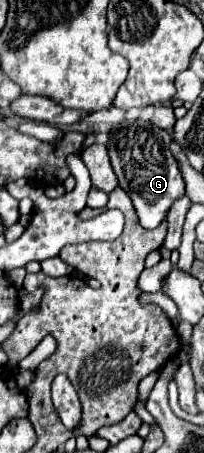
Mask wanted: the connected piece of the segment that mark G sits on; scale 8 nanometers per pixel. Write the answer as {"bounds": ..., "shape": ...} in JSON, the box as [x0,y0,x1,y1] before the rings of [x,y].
{"bounds":[108,120,184,228],"shape":[[[124,120],[116,124],[108,136],[108,156],[120,186],[132,198],[140,224],[144,228],[156,228],[164,220],[172,202],[184,194],[180,164],[176,164],[176,158],[170,152],[170,144],[174,140],[172,134],[168,130],[156,128],[152,122]]]}

